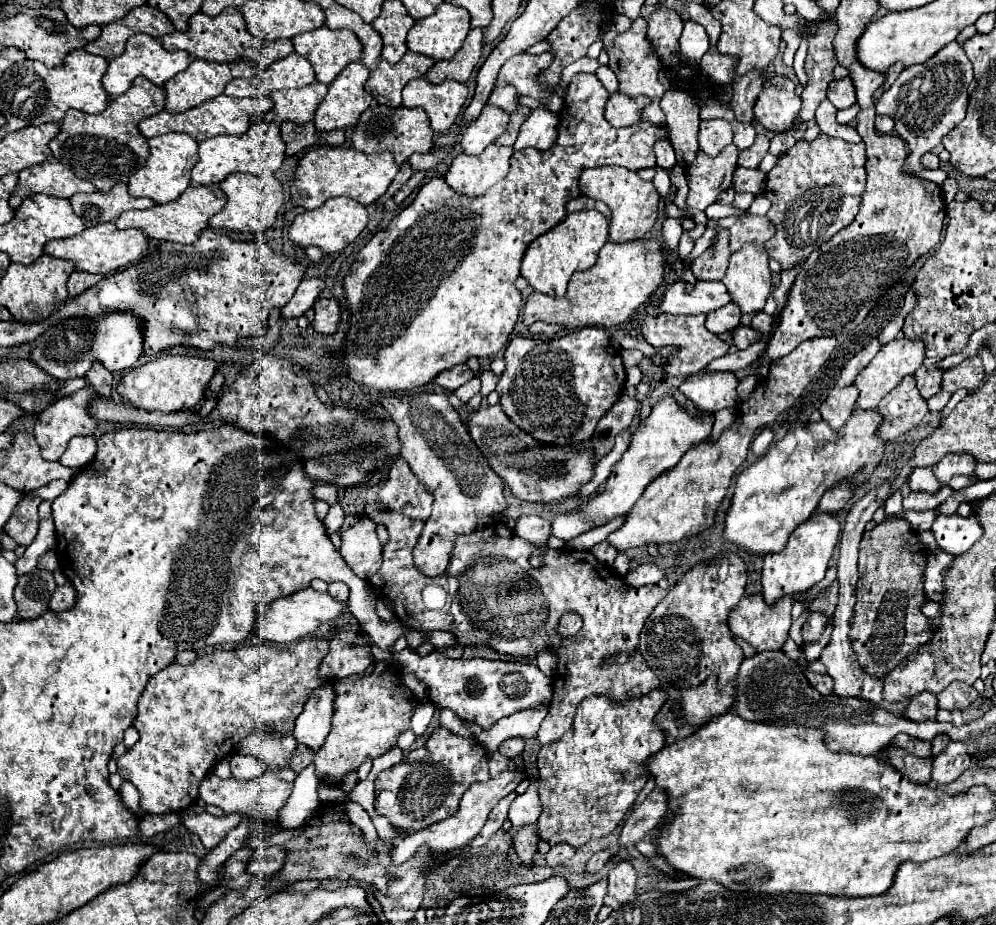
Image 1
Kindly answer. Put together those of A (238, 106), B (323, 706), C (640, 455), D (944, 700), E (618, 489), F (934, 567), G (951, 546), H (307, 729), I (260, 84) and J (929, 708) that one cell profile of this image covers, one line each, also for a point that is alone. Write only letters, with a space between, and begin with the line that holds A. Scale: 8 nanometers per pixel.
A
B H
C E
D
F
G
I
J

